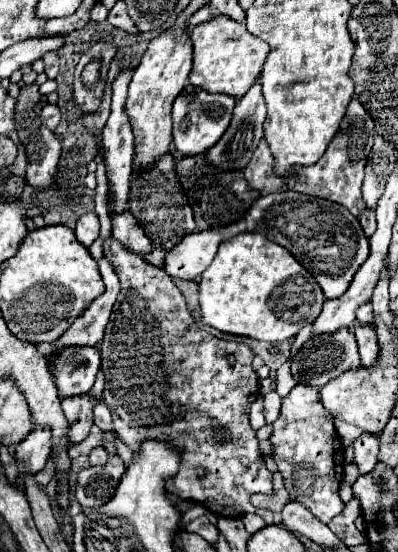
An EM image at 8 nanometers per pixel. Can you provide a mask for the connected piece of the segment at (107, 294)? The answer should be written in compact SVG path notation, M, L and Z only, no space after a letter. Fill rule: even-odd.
M102 257L98 265L100 265L100 275L106 283L106 291L88 305L88 309L72 323L72 327L60 339L52 343L50 355L58 355L62 347L92 347L102 341L112 305L116 301L116 295L120 293L120 281L106 257Z

